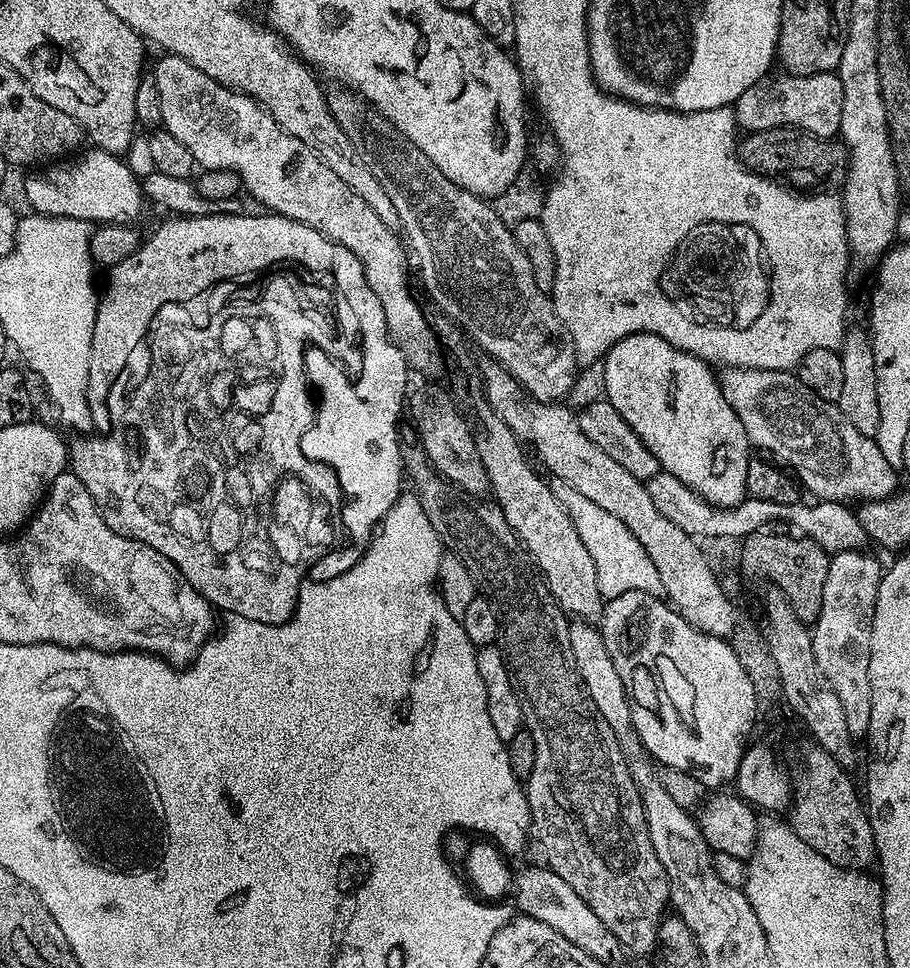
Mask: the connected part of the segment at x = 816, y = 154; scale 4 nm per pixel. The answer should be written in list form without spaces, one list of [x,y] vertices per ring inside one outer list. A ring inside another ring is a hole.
[[[771,128],[747,133],[739,141],[738,159],[751,172],[757,172],[759,176],[766,176],[773,182],[779,182],[789,189],[799,190],[804,194],[820,194],[825,190],[843,189],[844,180],[848,177],[848,147],[843,140],[830,136],[812,136],[809,132],[802,132],[798,128]]]

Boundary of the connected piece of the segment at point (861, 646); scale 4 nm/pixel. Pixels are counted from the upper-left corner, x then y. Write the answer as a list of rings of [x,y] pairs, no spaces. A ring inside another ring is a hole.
[[[868,550],[835,553],[826,570],[822,610],[810,628],[818,670],[838,694],[853,738],[867,737],[870,726],[870,630],[881,575],[882,564]]]

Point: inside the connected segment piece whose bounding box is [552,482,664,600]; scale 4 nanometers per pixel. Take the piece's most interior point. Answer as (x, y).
(621, 564)

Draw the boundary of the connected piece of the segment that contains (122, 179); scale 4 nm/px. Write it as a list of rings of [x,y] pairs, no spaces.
[[[95,146],[89,149],[89,152],[81,151],[71,158],[29,171],[32,173],[24,180],[24,196],[33,213],[100,224],[127,224],[132,218],[128,216],[139,214],[141,181],[132,175],[127,163],[117,153],[104,152]]]

